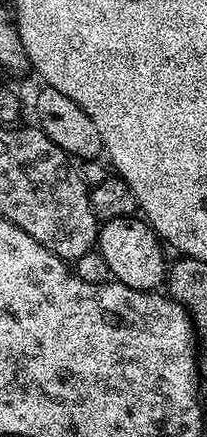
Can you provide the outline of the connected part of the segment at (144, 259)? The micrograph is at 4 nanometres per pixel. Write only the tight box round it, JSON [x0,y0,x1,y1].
[97,214,169,291]

